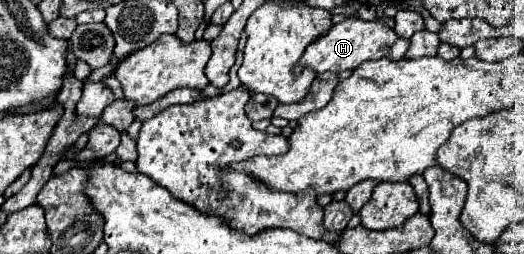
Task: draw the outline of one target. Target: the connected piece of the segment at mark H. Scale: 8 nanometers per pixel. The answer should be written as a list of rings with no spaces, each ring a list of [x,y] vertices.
[[[346,19],[338,25],[332,25],[332,29],[322,35],[318,41],[314,41],[306,53],[302,55],[302,63],[312,67],[318,75],[332,71],[332,73],[342,73],[346,69],[356,69],[358,65],[362,65],[364,61],[370,59],[382,59],[388,57],[392,61],[400,61],[404,57],[404,53],[408,51],[410,41],[398,37],[384,21],[374,19],[374,21],[362,21],[362,19]]]

